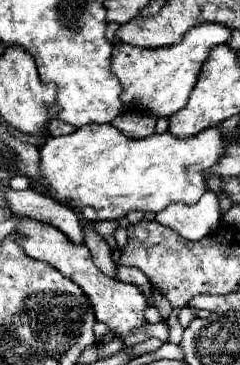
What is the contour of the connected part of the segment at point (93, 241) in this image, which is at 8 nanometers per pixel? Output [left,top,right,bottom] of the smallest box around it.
[79,218,117,278]

